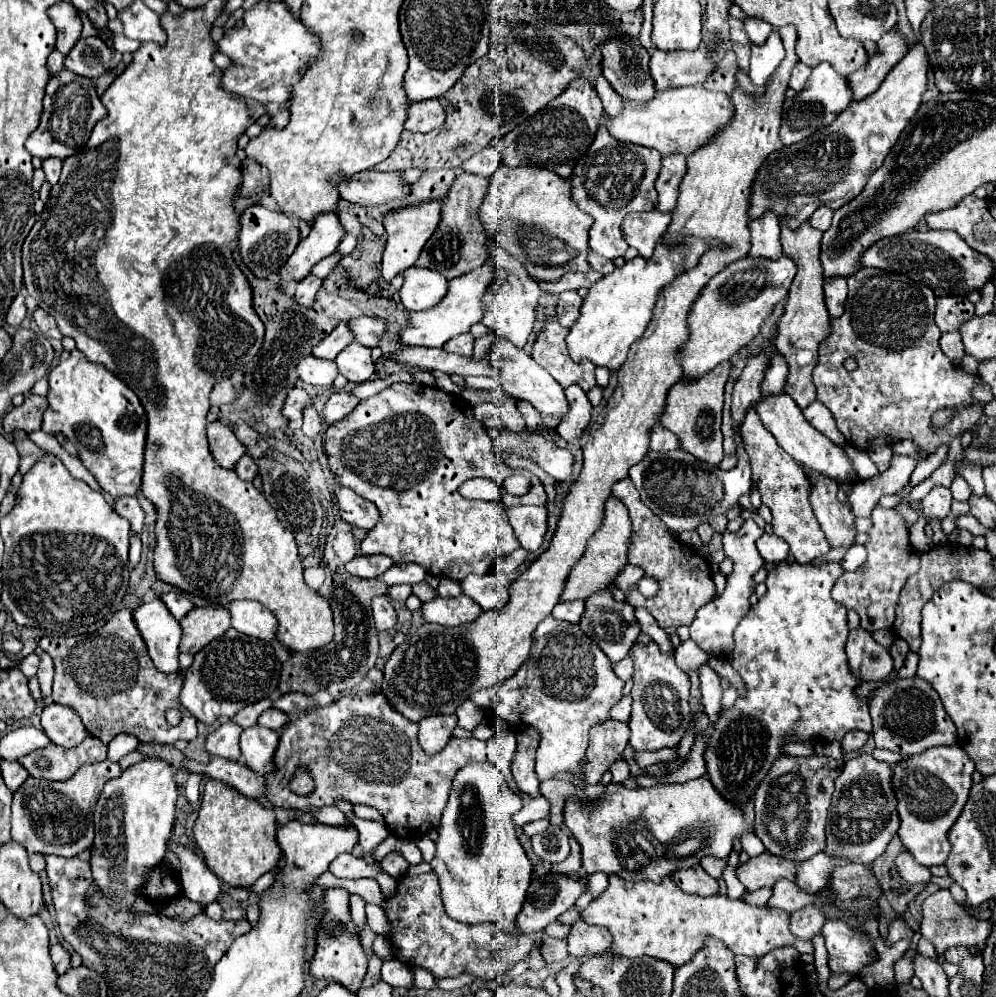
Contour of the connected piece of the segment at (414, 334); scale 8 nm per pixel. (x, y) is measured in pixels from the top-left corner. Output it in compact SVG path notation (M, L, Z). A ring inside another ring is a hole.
M492 261L484 263L480 269L470 271L468 275L460 275L456 279L450 281L450 289L448 295L442 299L442 303L438 303L434 309L430 311L412 311L410 313L410 321L408 327L400 331L400 341L404 345L424 345L424 347L442 347L446 341L450 341L452 337L470 331L470 327L474 323L480 323L482 315L484 315L484 307L482 307L482 297L488 291L488 287L492 283L504 283L508 277L506 271L502 271L500 267L496 267Z

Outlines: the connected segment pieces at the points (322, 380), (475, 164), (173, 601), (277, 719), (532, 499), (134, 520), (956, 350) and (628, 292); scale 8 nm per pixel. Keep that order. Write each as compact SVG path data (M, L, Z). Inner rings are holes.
M304 357L298 363L296 371L304 383L318 385L318 387L330 387L338 375L338 367L334 361L316 359L316 357Z
M488 145L486 149L482 149L480 153L472 155L468 161L464 161L460 165L458 171L466 171L466 173L474 173L474 175L482 175L482 177L490 177L496 167L500 165L500 159L498 159L498 153L492 145Z
M170 591L170 593L162 595L160 599L166 603L166 607L170 609L170 613L174 615L176 621L180 621L180 619L182 619L182 617L184 617L192 607L194 607L192 601L186 599L186 595L180 593L180 591Z
M272 707L272 709L264 711L264 715L258 719L258 723L264 725L264 727L270 727L270 729L274 729L274 731L278 731L278 729L282 729L282 727L288 723L288 715Z
M538 479L530 481L530 493L526 497L522 497L522 503L536 503L536 505L544 505L546 503L544 485Z
M122 497L122 499L116 499L114 501L114 511L118 515L122 515L124 519L130 521L132 529L134 531L142 531L142 525L144 525L144 511L138 503L138 497Z
M952 331L952 333L942 333L940 337L940 347L944 351L946 357L954 359L956 363L960 363L960 359L964 357L964 347L960 343L960 333Z
M690 237L684 241L684 245L678 247L666 249L664 245L658 245L652 259L646 261L642 257L636 257L632 261L626 261L624 267L618 267L614 273L604 275L590 289L580 309L582 315L566 337L570 357L576 363L588 359L596 367L606 367L610 373L618 371L626 361L630 345L644 333L648 325L660 287L672 283L680 273L694 267L702 257L702 251L702 241Z

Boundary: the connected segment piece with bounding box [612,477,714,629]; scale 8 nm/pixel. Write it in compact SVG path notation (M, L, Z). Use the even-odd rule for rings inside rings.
M628 477L618 481L612 493L628 507L630 519L634 525L634 535L628 545L628 561L632 565L640 565L648 577L654 577L660 583L660 591L654 597L646 599L636 587L632 587L630 593L626 595L626 601L632 607L648 609L662 629L690 625L696 611L714 597L714 581L710 573L710 563L706 561L706 557L700 555L700 551L676 541L676 537L668 531L668 527L664 527L664 523L660 523L660 519L656 519L656 515L652 515L648 507L644 507L636 487L632 487L632 481Z

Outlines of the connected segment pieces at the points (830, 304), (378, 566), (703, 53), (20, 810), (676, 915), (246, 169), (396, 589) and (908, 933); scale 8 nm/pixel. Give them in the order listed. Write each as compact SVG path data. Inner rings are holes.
M832 277L824 283L824 295L826 295L826 307L832 317L840 317L844 313L844 299L846 299L846 279Z
M360 555L346 563L346 571L360 579L376 579L384 575L384 571L388 571L392 565L394 561L388 555Z
M704 41L696 51L654 51L650 57L650 73L656 89L676 89L686 85L702 85L716 65L710 61Z
M102 761L102 763L90 763L80 767L80 771L74 773L68 781L46 781L46 779L34 779L28 777L24 785L14 793L12 803L12 839L28 853L44 853L44 855L62 855L62 857L76 857L82 851L90 849L94 831L80 831L84 827L84 815L87 823L91 823L94 805L100 797L100 791L104 783L112 777L118 777L122 773L118 763Z
M618 875L610 877L610 885L606 887L604 893L600 893L584 911L582 911L582 919L588 925L600 925L606 927L614 941L612 941L612 951L616 955L634 959L634 957L652 957L652 959L660 959L666 963L672 963L672 967L680 967L684 963L688 963L696 951L700 951L700 947L704 947L704 941L708 937L720 939L724 941L724 945L734 953L734 955L746 955L746 957L762 957L766 953L770 953L772 949L784 947L784 945L792 945L796 947L800 953L814 953L814 947L810 941L802 941L796 939L788 927L788 913L780 911L780 909L770 909L770 907L756 907L756 905L748 905L742 899L728 899L726 895L714 895L714 897L700 897L700 895L688 895L684 891L680 891L680 887L676 887L676 883L672 883L672 879L662 879L662 883L652 883L652 881L626 881L620 879Z
M246 159L242 163L242 175L244 175L244 181L242 181L240 193L244 197L258 199L260 195L268 193L270 177L268 177L268 171L260 163L256 163L254 159Z
M392 585L390 587L390 597L396 601L406 601L412 595L412 587L410 585Z
M898 915L898 919L890 925L890 933L888 933L888 939L886 939L886 943L892 943L892 941L898 941L898 939L902 939L902 937L912 937L914 935L914 931L902 921L902 917Z

